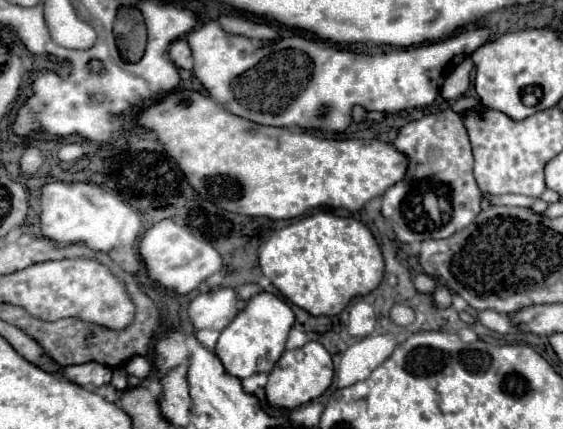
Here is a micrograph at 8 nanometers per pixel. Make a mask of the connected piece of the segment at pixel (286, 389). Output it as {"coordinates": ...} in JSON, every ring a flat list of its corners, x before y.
{"coordinates":[[309,341,307,345,293,349,293,351,285,351,281,355,275,369,269,373,265,393,267,393,267,401,271,405,295,409,311,399,319,397,321,393,325,393,327,387,331,385,331,381,333,381,333,361,331,361,329,351,321,343]]}

